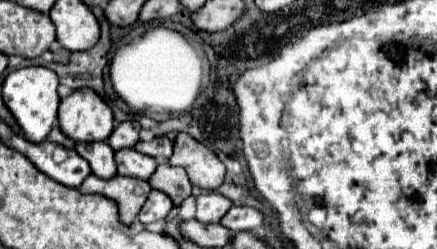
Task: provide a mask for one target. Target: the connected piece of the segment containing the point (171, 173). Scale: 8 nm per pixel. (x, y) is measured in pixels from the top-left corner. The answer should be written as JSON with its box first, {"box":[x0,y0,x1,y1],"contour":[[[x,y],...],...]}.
{"box":[149,163,193,205],"contour":[[[159,163],[155,173],[149,179],[149,185],[153,189],[159,189],[167,193],[175,205],[181,205],[181,201],[191,193],[193,185],[181,167],[173,167],[169,163]]]}

